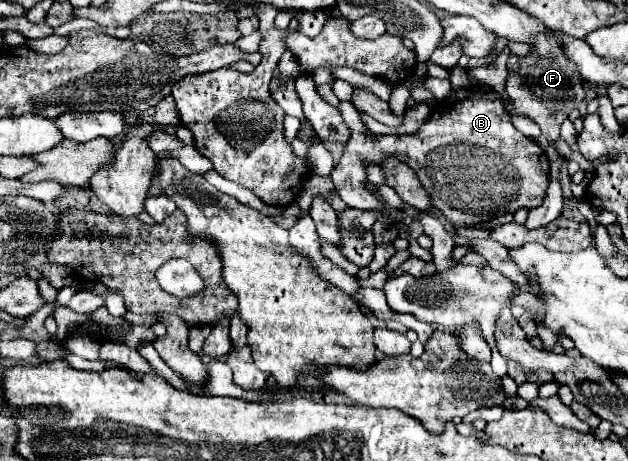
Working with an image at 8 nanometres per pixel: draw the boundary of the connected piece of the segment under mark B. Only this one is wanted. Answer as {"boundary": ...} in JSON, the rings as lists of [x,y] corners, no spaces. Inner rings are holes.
{"boundary":[[[478,86],[454,90],[448,98],[436,104],[430,120],[426,120],[416,134],[408,136],[390,134],[374,136],[370,140],[364,136],[364,124],[360,120],[360,114],[350,102],[340,102],[338,112],[348,124],[352,136],[346,142],[346,152],[342,160],[334,166],[330,174],[336,192],[350,206],[338,212],[340,244],[336,246],[356,266],[368,266],[374,258],[376,244],[372,224],[376,222],[376,214],[378,220],[390,222],[388,210],[364,188],[366,170],[362,166],[362,160],[378,164],[384,154],[390,154],[406,162],[426,188],[432,204],[442,210],[456,228],[486,222],[492,214],[502,214],[502,206],[540,206],[544,200],[544,190],[548,188],[550,180],[550,162],[544,150],[538,146],[536,140],[516,130],[510,114],[506,114],[496,94],[482,92]]]}

